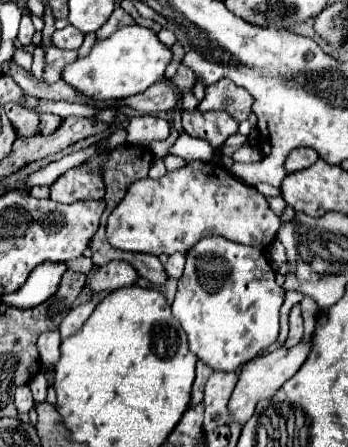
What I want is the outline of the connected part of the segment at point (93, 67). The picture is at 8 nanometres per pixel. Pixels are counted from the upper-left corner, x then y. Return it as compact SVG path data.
M140 25L122 27L106 39L96 39L86 57L78 57L74 63L66 65L62 69L62 81L96 101L124 99L146 91L154 81L158 81L164 75L170 59L172 51L158 41L156 33Z

